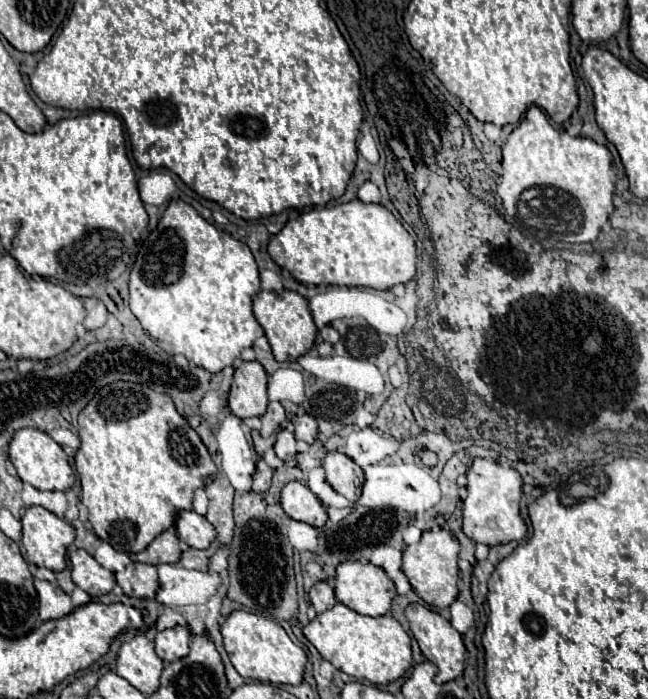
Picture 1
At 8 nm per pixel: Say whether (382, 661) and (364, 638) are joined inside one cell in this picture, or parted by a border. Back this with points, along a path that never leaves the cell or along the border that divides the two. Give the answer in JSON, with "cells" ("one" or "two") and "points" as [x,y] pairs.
{"cells":"one","points":[[370,652]]}

